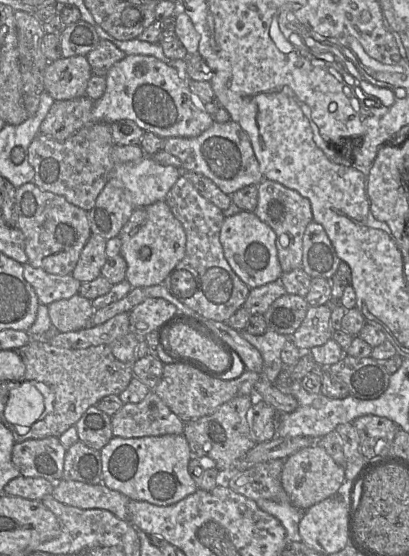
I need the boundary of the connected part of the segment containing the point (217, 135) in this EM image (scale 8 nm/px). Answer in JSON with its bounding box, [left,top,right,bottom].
[162,120,264,195]

